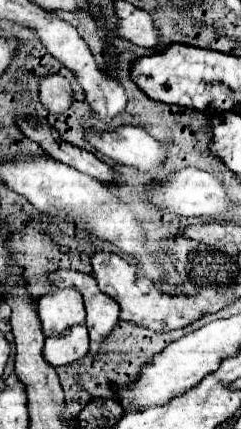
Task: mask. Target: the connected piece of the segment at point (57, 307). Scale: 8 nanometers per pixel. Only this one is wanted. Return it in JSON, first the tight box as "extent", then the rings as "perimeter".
{"extent":[39,287,85,337],"perimeter":[[[53,287],[53,293],[43,295],[39,301],[39,319],[47,337],[63,333],[69,325],[85,321],[83,297],[77,289]]]}

